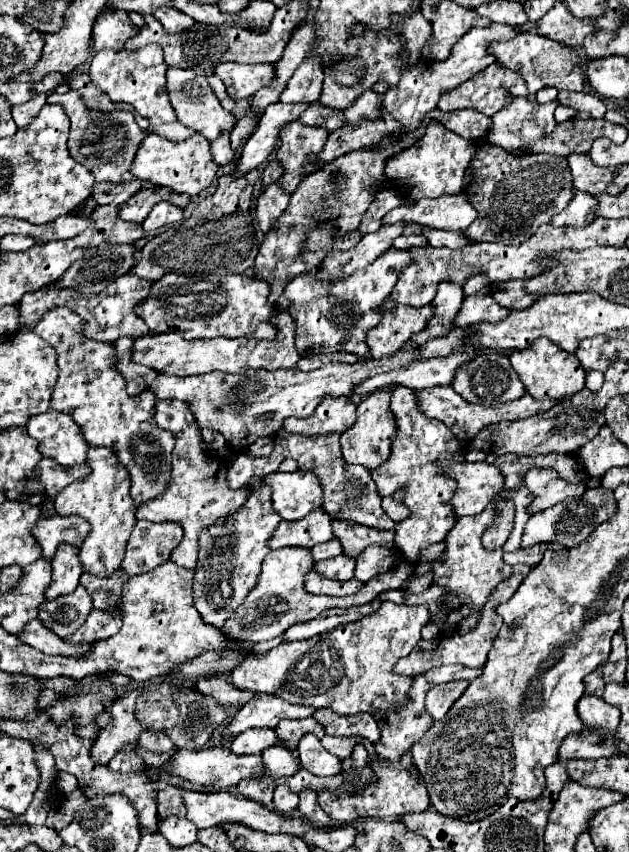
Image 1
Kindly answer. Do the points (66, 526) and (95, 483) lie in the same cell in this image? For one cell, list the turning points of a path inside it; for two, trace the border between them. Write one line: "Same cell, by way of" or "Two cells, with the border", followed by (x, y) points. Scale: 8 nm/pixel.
Two cells, with the border (57, 514), (63, 517), (75, 514), (88, 521), (90, 531), (84, 540), (83, 546), (80, 548)

